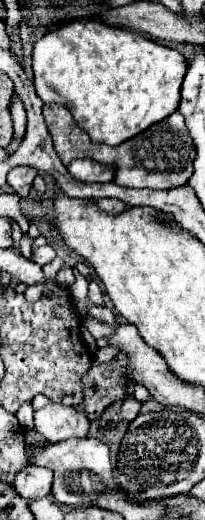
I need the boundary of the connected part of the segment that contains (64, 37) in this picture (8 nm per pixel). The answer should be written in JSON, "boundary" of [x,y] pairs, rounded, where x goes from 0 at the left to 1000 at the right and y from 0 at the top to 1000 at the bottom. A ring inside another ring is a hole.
{"boundary":[[[463,37],[346,40],[220,63],[161,90],[161,163],[180,183],[220,198],[288,198],[327,206],[366,237],[434,256],[444,271],[512,279],[580,279],[854,217],[902,137],[912,117],[863,94],[776,87],[668,60],[532,52]]]}

